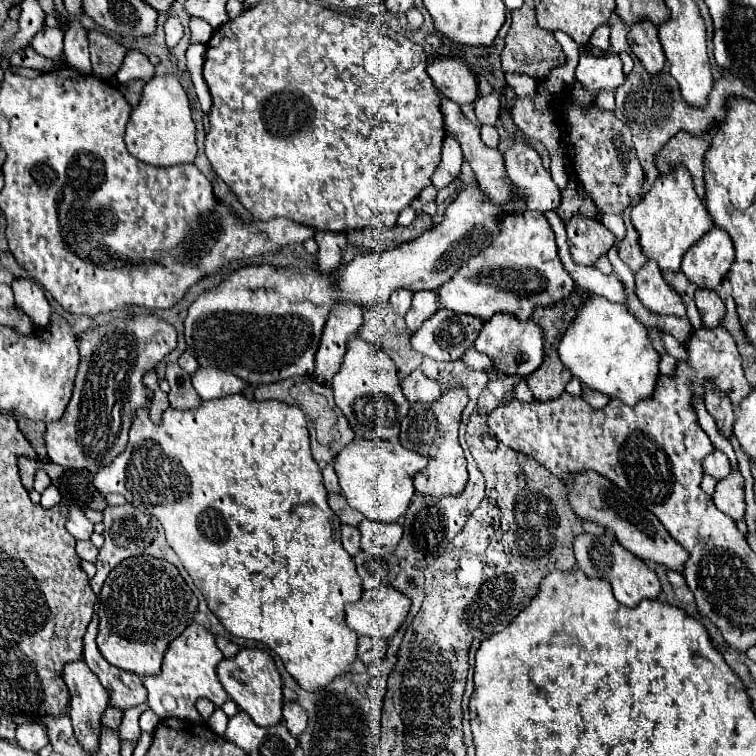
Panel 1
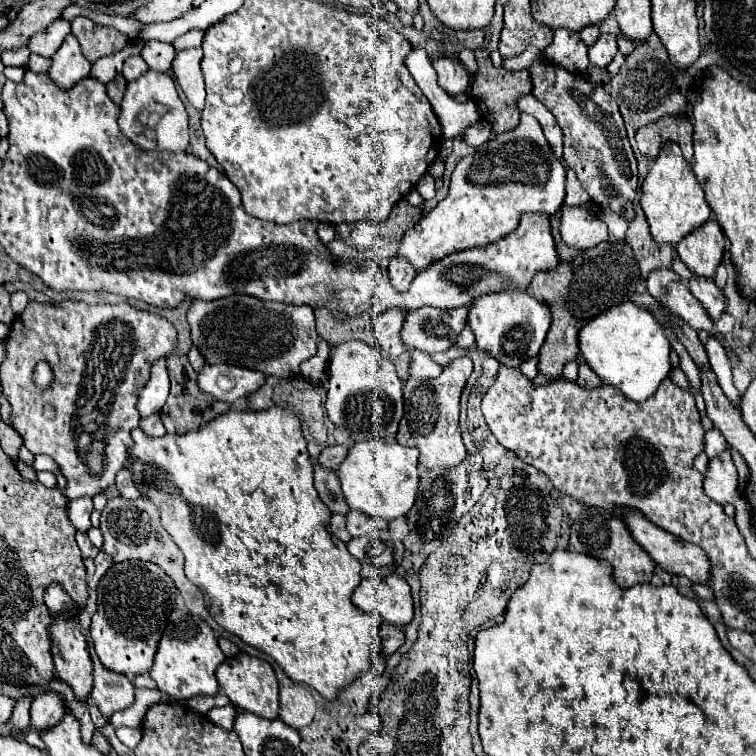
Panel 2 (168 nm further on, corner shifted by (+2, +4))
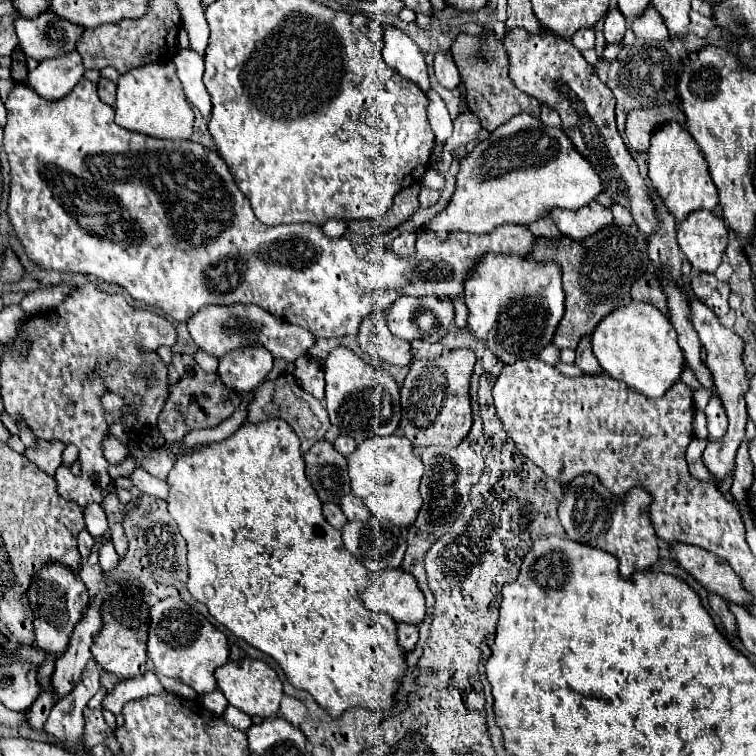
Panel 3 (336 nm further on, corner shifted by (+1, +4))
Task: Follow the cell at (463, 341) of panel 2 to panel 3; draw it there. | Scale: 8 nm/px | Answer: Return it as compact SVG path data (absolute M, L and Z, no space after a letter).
M455 298L453 306L455 306L455 324L459 328L467 328L467 306L465 306L463 298Z

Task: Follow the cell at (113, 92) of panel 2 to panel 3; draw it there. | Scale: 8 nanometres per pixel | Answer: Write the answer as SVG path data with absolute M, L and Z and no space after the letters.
M101 78L101 80L99 80L99 98L101 98L105 104L115 106L115 90L117 90L115 82L111 82L111 80L107 80L107 78Z

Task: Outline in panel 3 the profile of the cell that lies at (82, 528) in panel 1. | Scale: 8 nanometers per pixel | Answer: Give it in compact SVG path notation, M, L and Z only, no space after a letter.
M91 502L91 506L87 506L87 510L85 510L85 528L87 528L95 538L99 538L101 534L107 532L107 528L109 528L109 526L107 526L107 516L105 516L101 504L93 504L93 502Z

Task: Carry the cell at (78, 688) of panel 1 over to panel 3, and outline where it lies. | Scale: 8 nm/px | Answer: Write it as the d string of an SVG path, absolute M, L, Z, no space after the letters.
M55 562L35 576L27 594L35 614L37 646L53 656L63 654L63 650L67 650L67 638L71 638L71 630L75 630L75 622L79 622L79 618L83 618L83 610L87 610L89 594L85 584L67 566Z

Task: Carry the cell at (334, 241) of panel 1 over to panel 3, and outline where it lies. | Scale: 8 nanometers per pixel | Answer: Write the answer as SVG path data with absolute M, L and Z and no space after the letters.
M303 356L299 360L295 360L295 378L301 384L303 390L307 390L309 394L313 394L315 398L323 398L323 388L325 388L325 380L323 380L323 366L317 358L313 356Z

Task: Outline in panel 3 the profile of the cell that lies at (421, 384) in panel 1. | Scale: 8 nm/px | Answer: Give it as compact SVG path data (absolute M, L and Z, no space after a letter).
M413 340L411 342L413 360L419 360L419 358L439 358L441 350L443 350L441 342L435 342L435 344L429 344L429 342L423 342L423 340Z

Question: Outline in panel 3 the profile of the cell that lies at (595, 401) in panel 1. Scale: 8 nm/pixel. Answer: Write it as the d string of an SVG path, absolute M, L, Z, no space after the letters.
M583 336L583 340L579 340L579 346L577 346L575 352L577 352L575 364L585 372L585 376L599 376L603 372L599 362L597 362L597 358L591 352L591 340L589 340L589 336Z

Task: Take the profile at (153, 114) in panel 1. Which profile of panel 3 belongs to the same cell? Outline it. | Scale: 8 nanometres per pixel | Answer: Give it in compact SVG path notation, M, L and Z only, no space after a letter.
M153 62L123 74L117 82L115 104L117 126L163 140L189 140L193 130L193 110L185 100L181 82L171 62Z

